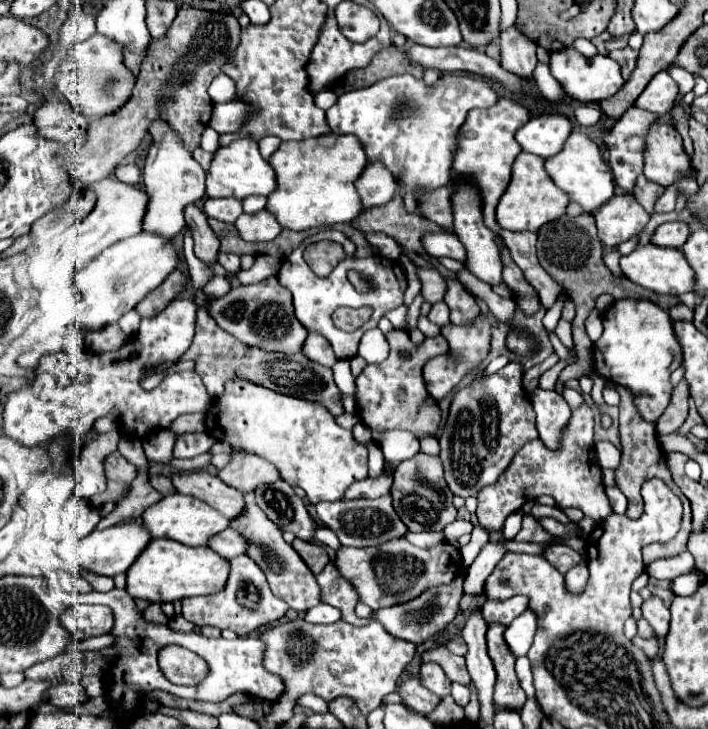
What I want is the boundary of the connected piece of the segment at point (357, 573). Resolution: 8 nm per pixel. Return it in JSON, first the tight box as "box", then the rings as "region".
{"box":[335,538,461,610],"region":[[[395,538],[375,548],[341,548],[335,556],[335,568],[347,578],[359,594],[359,600],[371,610],[395,606],[417,598],[423,590],[449,584],[461,570],[461,556],[449,544],[417,548],[407,538]]]}

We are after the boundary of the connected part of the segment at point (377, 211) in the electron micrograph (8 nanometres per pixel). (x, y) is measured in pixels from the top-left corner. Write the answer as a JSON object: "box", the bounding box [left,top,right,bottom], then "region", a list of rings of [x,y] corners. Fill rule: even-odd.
{"box":[353,196,447,254],"region":[[[393,196],[393,200],[385,206],[367,208],[353,226],[361,232],[385,232],[391,238],[395,238],[399,244],[403,244],[407,250],[413,250],[417,254],[425,254],[423,248],[423,234],[425,232],[447,232],[439,228],[435,222],[427,220],[421,214],[411,214],[403,206],[401,196]]]}

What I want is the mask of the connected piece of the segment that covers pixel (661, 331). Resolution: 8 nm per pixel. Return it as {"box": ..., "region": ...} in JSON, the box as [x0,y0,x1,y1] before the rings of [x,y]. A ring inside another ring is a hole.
{"box":[593,300,681,422],"region":[[[615,300],[601,316],[603,336],[593,344],[595,372],[629,388],[637,396],[639,414],[657,422],[671,400],[671,372],[681,366],[681,348],[669,314],[649,300]]]}

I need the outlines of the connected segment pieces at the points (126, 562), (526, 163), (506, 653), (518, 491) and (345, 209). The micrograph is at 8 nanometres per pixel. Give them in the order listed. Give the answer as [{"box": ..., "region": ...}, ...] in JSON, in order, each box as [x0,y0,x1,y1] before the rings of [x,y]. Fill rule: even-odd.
[{"box":[79,520,151,576],"region":[[[141,520],[121,522],[121,524],[115,524],[115,526],[107,528],[107,530],[91,532],[89,536],[85,536],[79,542],[81,566],[87,568],[89,572],[103,574],[103,576],[115,576],[119,572],[127,572],[131,568],[131,564],[137,560],[137,556],[145,550],[149,540],[151,540],[151,534],[147,532],[147,528],[143,528]]]},{"box":[497,152,571,232],"region":[[[521,152],[517,156],[517,160],[513,164],[511,184],[505,190],[505,194],[501,196],[499,206],[497,206],[497,222],[503,228],[513,230],[513,232],[521,232],[521,230],[537,232],[543,224],[565,214],[571,200],[561,188],[555,186],[551,176],[547,176],[547,170],[543,168],[543,164],[545,164],[545,160],[535,154]]]},{"box":[487,624,525,710],"region":[[[491,624],[487,630],[487,646],[489,656],[497,670],[497,682],[495,682],[495,704],[503,710],[515,710],[523,708],[525,704],[525,692],[519,686],[517,674],[515,674],[515,656],[511,656],[511,650],[507,648],[507,642],[503,640],[503,632],[507,630],[505,624]]]},{"box":[477,403,611,530],"region":[[[586,403],[572,410],[569,424],[563,430],[560,450],[547,450],[540,438],[527,442],[515,454],[503,476],[479,492],[477,520],[487,530],[501,530],[511,512],[517,512],[523,504],[543,494],[553,496],[559,508],[579,508],[595,522],[603,522],[611,514],[605,486],[601,484],[601,468],[593,450],[593,412]]]},{"box":[267,132,367,230],"region":[[[331,132],[325,136],[317,136],[315,140],[281,142],[279,150],[269,158],[269,162],[273,164],[273,170],[277,174],[277,190],[269,196],[267,210],[275,214],[277,222],[283,228],[309,230],[309,228],[319,228],[319,226],[349,224],[363,212],[363,204],[355,190],[355,180],[361,176],[363,168],[367,166],[367,154],[363,152],[363,144],[359,144],[359,138],[351,134],[339,136]]]}]

